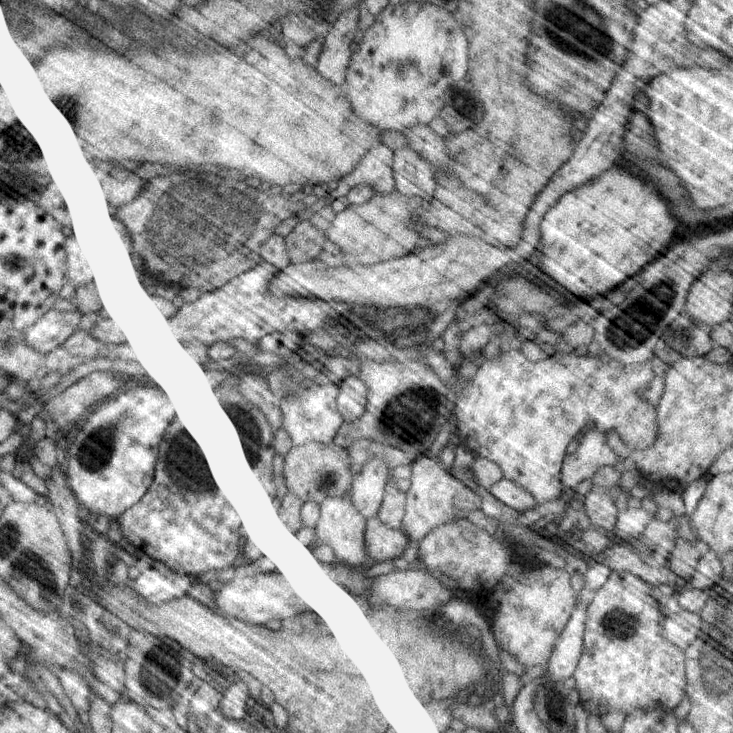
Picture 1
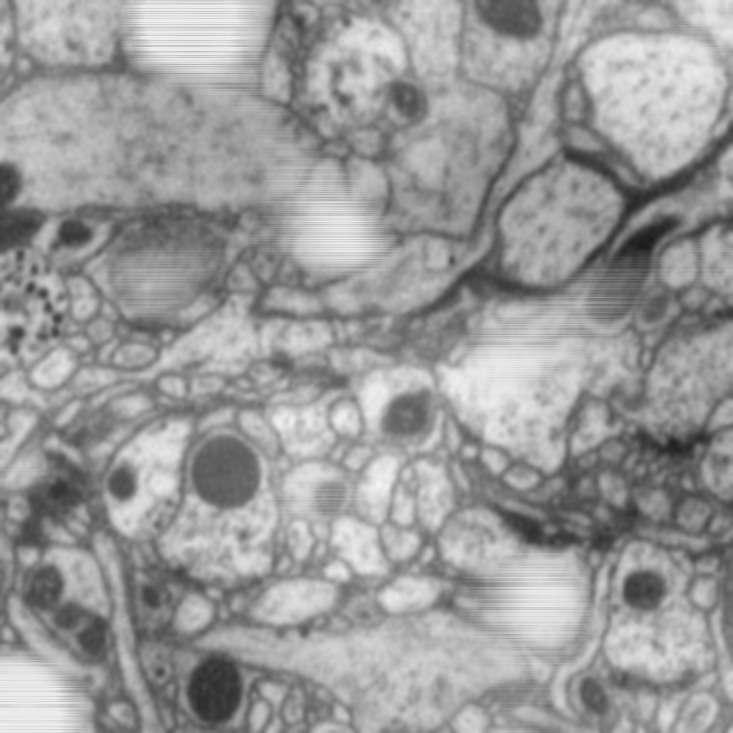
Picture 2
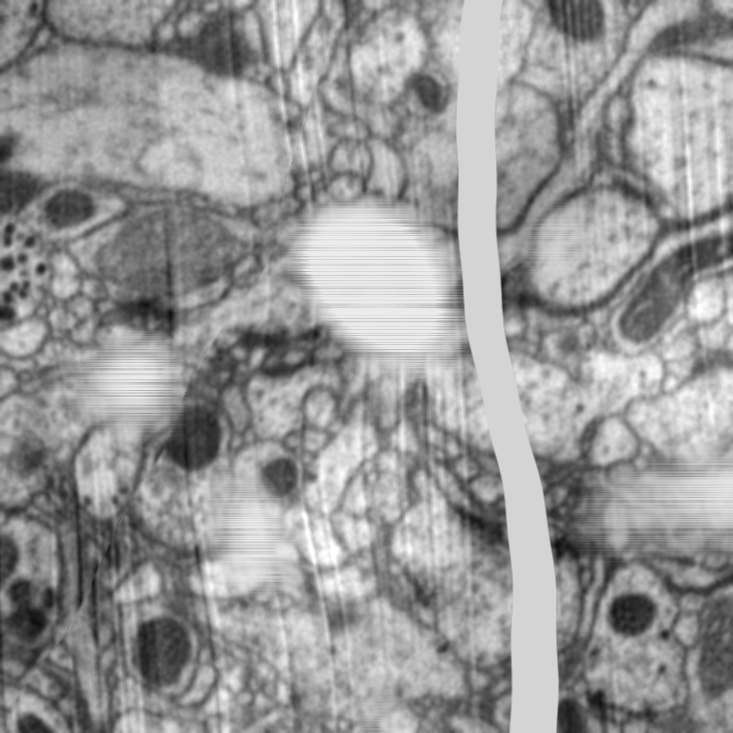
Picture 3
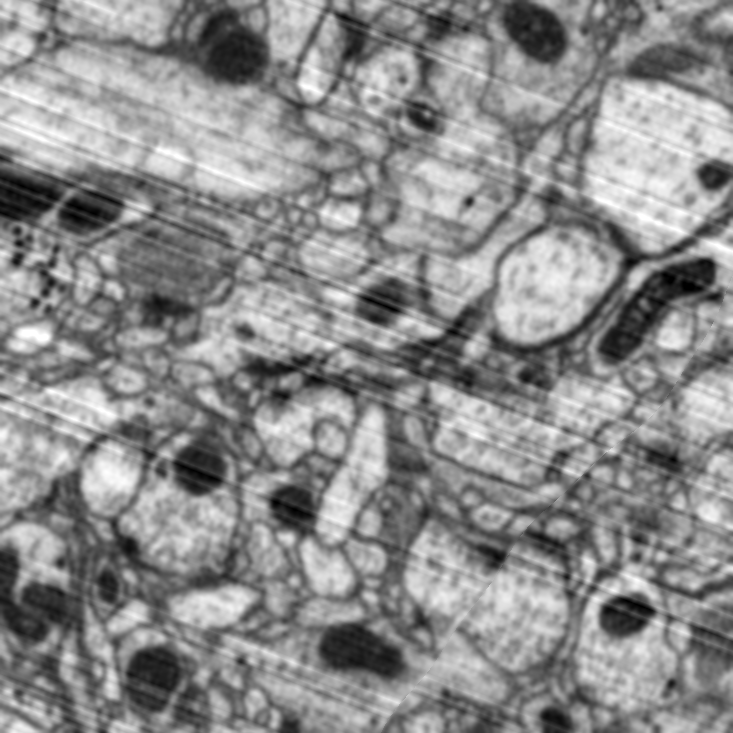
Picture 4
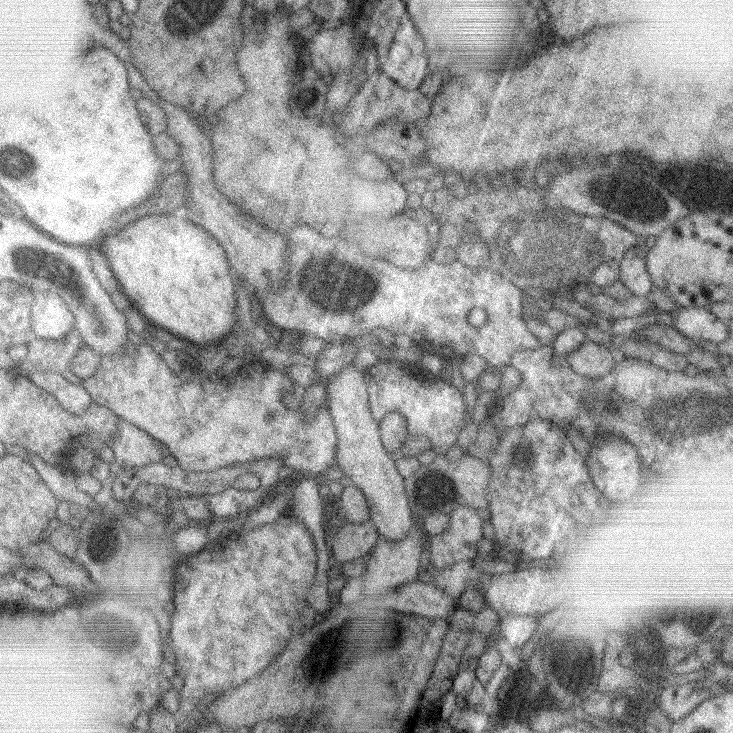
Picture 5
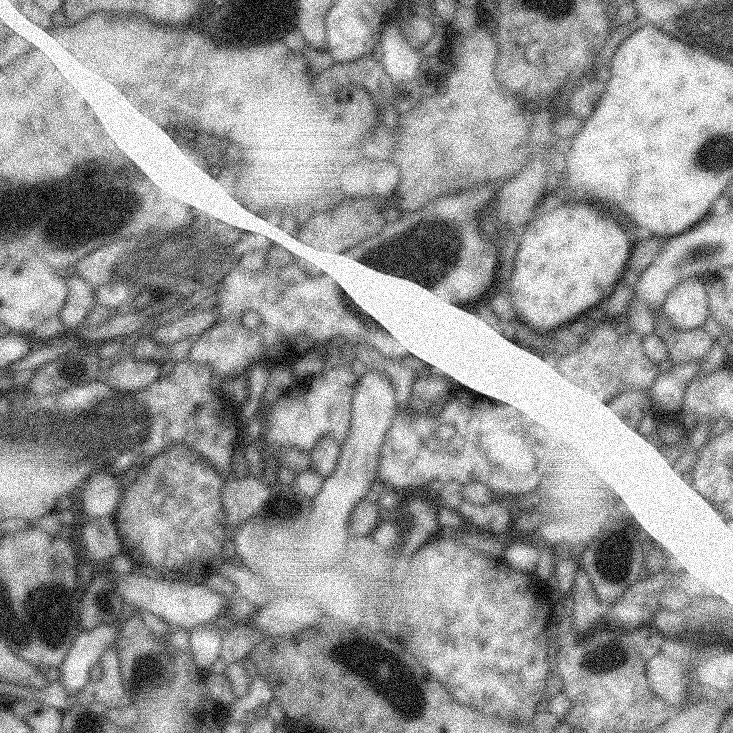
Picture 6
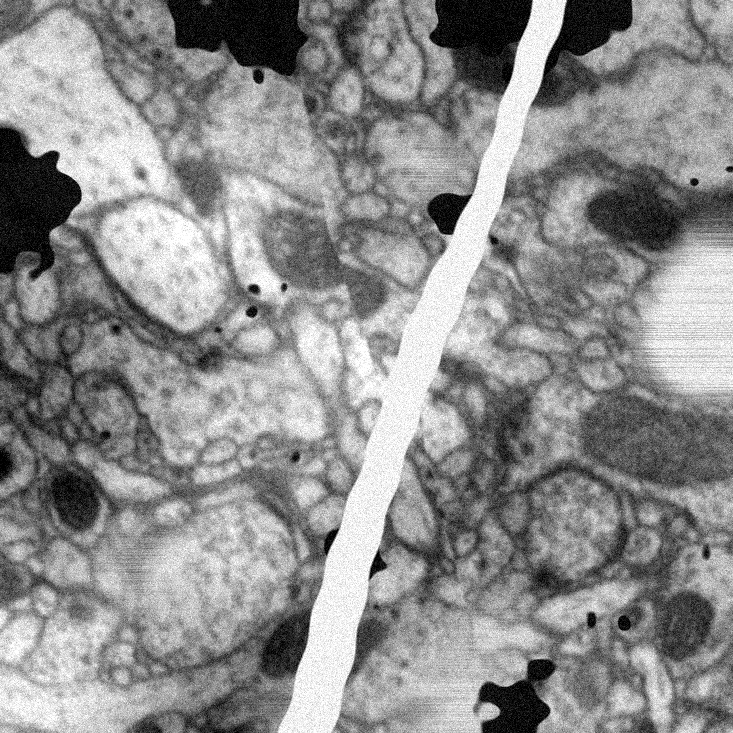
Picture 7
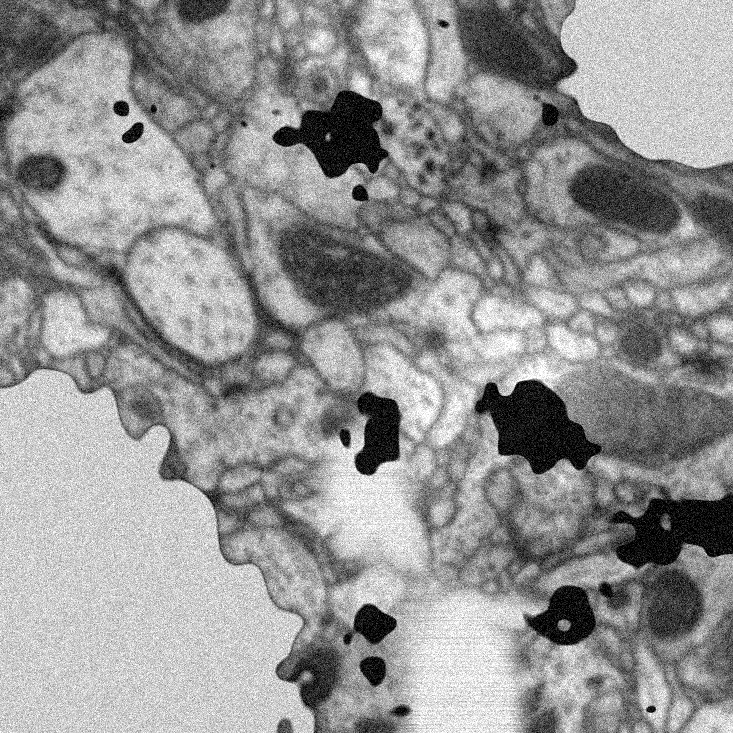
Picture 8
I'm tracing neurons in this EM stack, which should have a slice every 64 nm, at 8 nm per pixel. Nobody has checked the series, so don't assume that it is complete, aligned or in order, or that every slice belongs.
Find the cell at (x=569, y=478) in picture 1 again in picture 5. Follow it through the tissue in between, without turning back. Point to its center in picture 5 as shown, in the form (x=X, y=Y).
(x=131, y=448)

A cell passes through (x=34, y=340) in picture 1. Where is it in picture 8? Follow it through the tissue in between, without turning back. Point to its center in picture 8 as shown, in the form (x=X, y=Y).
(x=721, y=327)

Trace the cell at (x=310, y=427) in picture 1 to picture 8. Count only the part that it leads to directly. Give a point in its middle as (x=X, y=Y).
(x=209, y=434)

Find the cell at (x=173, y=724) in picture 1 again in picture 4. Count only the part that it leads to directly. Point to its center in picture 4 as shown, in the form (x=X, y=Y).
(x=125, y=722)

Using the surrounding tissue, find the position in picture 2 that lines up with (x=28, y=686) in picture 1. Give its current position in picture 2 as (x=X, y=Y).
(x=85, y=727)

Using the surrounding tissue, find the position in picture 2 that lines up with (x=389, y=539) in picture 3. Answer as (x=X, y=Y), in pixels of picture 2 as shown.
(x=435, y=544)

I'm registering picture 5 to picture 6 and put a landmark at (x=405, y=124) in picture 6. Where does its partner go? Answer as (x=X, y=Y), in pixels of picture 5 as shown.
(x=342, y=144)

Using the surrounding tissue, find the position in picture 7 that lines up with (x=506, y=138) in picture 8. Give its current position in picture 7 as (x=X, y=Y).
(x=523, y=162)

